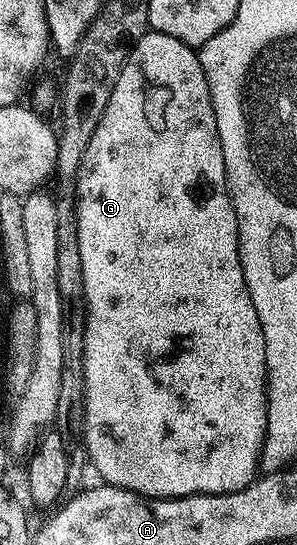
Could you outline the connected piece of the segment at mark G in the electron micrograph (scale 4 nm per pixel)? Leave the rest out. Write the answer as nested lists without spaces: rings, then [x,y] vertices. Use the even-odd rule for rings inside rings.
[[[149,31],[149,32],[147,32],[147,33],[145,33],[145,34],[144,34],[144,37],[143,37],[143,38],[142,38],[142,39],[138,39],[138,40],[137,40],[137,41],[136,41],[136,45],[135,45],[135,46],[134,46],[134,48],[132,48],[132,49],[131,49],[131,50],[130,50],[130,52],[128,52],[128,58],[127,58],[127,59],[126,59],[126,63],[125,63],[125,64],[124,64],[124,66],[123,66],[123,67],[122,67],[122,71],[121,71],[121,72],[120,72],[120,74],[119,74],[119,75],[118,75],[118,83],[114,83],[114,91],[110,91],[110,103],[106,103],[106,111],[102,111],[102,119],[98,119],[98,127],[94,127],[94,135],[93,135],[93,136],[92,136],[92,137],[91,137],[91,138],[90,138],[90,147],[86,147],[86,155],[85,155],[85,156],[84,156],[84,158],[83,158],[83,159],[82,159],[82,167],[81,167],[81,168],[80,168],[80,180],[79,180],[79,181],[77,181],[77,182],[76,182],[76,196],[77,196],[77,198],[76,198],[76,206],[77,206],[77,207],[78,207],[78,245],[79,245],[79,246],[80,246],[80,248],[81,248],[81,254],[82,254],[82,279],[83,279],[83,280],[84,280],[84,303],[85,303],[85,306],[86,306],[86,320],[85,320],[85,322],[84,322],[84,370],[85,370],[85,371],[86,371],[86,419],[85,419],[85,420],[84,420],[84,444],[85,444],[85,446],[86,446],[86,448],[87,448],[87,451],[88,451],[88,460],[89,460],[89,462],[90,462],[90,465],[91,465],[91,468],[93,468],[93,467],[94,467],[94,468],[96,468],[96,469],[97,469],[97,471],[98,471],[98,472],[100,472],[100,473],[101,473],[101,475],[102,475],[102,476],[104,476],[104,477],[101,477],[101,478],[103,478],[103,480],[104,480],[104,481],[105,481],[105,482],[107,482],[107,484],[110,484],[110,485],[117,485],[117,486],[118,486],[118,487],[122,487],[122,488],[123,488],[123,489],[128,489],[128,490],[130,490],[130,492],[131,492],[131,493],[141,493],[141,495],[143,495],[143,497],[146,497],[146,498],[149,498],[149,499],[159,499],[159,498],[162,498],[162,497],[193,497],[193,495],[195,495],[195,494],[196,494],[196,493],[233,493],[233,492],[234,492],[234,491],[238,491],[238,490],[239,490],[239,489],[244,489],[244,488],[246,488],[246,486],[248,486],[248,485],[250,485],[250,484],[252,484],[252,482],[253,482],[253,481],[255,481],[255,480],[256,480],[256,478],[257,478],[257,476],[258,476],[258,466],[259,466],[259,463],[260,463],[260,453],[261,453],[261,451],[263,451],[263,449],[264,449],[264,436],[265,436],[265,435],[266,435],[266,434],[268,434],[268,394],[267,394],[267,392],[266,392],[266,390],[267,390],[267,387],[268,387],[268,364],[267,364],[267,363],[266,363],[266,343],[265,343],[265,342],[264,342],[264,336],[263,336],[263,335],[262,335],[262,323],[258,323],[258,311],[254,311],[254,303],[253,303],[253,302],[252,302],[252,300],[251,300],[251,299],[250,299],[250,291],[249,291],[249,290],[248,290],[248,288],[247,288],[247,287],[246,287],[246,279],[245,279],[245,278],[244,278],[244,272],[243,272],[243,271],[242,271],[242,263],[241,263],[241,262],[240,262],[240,248],[239,248],[239,247],[238,247],[238,219],[237,219],[237,218],[236,218],[236,216],[235,216],[235,215],[234,215],[234,207],[233,207],[233,206],[232,206],[232,196],[230,196],[230,194],[229,194],[229,193],[228,193],[228,180],[227,180],[227,179],[226,179],[226,171],[225,171],[225,170],[224,170],[224,156],[223,156],[223,155],[222,155],[222,143],[221,143],[221,142],[220,142],[220,136],[219,136],[219,135],[218,135],[218,123],[217,123],[217,122],[216,122],[216,116],[215,116],[215,115],[214,115],[214,107],[213,107],[213,106],[212,106],[212,96],[211,96],[211,95],[210,95],[210,87],[209,87],[209,86],[208,86],[208,84],[207,84],[207,83],[206,83],[206,75],[205,75],[205,74],[204,74],[204,72],[203,72],[203,71],[202,71],[202,63],[201,63],[201,62],[200,62],[200,54],[199,54],[199,52],[197,52],[197,50],[196,50],[196,49],[195,49],[195,48],[193,48],[193,46],[191,46],[191,45],[187,45],[187,44],[186,44],[186,43],[182,43],[182,42],[181,42],[181,41],[179,41],[179,40],[178,40],[178,39],[174,39],[174,38],[173,38],[173,37],[171,37],[171,36],[170,36],[170,35],[162,35],[162,34],[161,34],[161,33],[153,33],[153,32],[151,32],[151,31]]]

